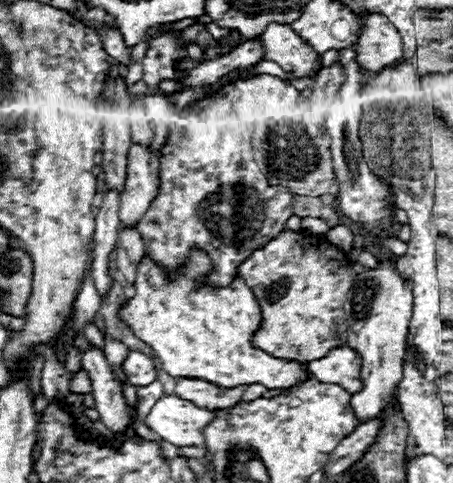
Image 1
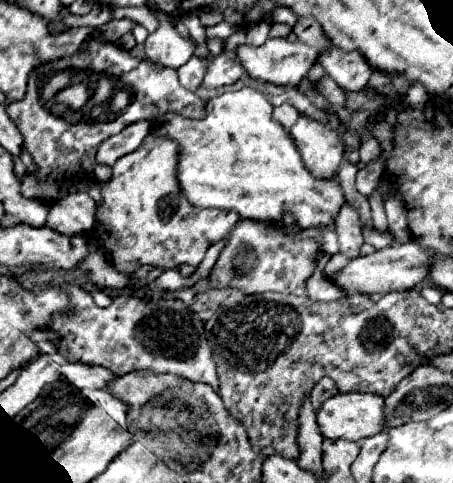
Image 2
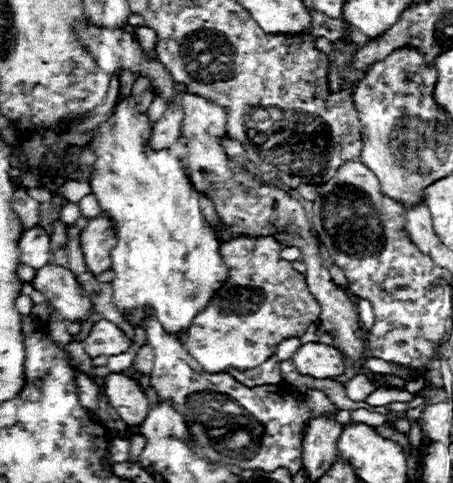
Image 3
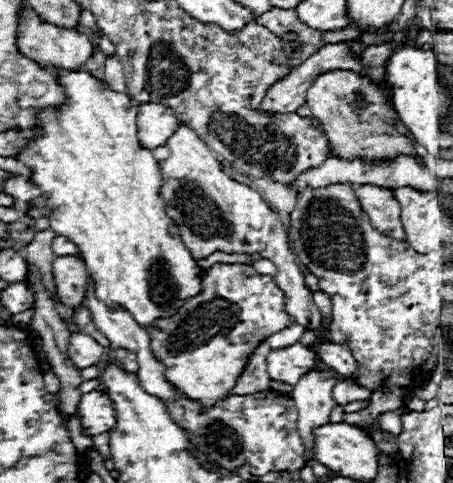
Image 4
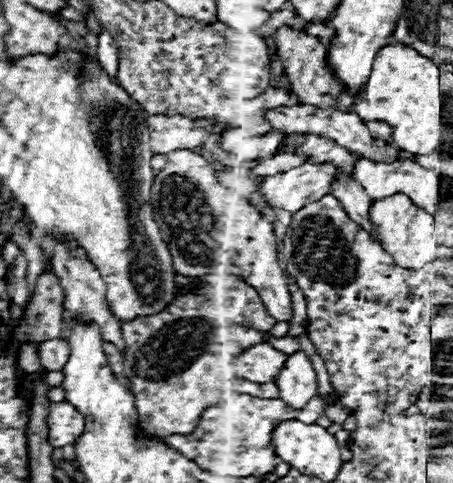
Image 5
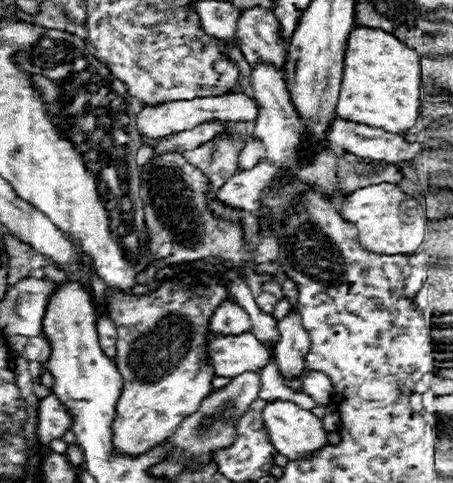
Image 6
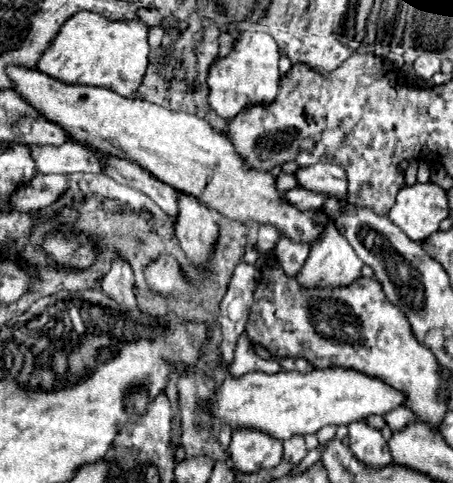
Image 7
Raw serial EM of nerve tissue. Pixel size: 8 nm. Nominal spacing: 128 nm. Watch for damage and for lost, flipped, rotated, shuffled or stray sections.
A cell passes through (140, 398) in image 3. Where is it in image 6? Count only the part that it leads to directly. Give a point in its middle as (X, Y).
(56, 420)

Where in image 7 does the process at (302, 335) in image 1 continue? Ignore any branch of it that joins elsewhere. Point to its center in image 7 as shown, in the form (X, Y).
(356, 327)

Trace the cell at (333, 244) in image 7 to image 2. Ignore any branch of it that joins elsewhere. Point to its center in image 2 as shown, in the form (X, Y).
(71, 214)

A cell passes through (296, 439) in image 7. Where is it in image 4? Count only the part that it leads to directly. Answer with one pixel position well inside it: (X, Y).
(84, 353)

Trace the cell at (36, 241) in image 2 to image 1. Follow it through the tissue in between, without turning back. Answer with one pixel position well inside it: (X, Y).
(418, 400)

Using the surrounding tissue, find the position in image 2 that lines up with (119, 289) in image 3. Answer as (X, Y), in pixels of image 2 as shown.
(267, 108)

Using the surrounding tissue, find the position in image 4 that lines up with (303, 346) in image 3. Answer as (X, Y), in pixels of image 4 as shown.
(290, 354)

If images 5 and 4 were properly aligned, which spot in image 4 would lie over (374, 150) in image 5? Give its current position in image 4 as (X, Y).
(376, 140)

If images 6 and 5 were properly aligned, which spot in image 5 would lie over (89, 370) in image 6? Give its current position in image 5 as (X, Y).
(89, 379)

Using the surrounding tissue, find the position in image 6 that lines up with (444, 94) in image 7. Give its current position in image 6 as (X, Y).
(399, 423)

